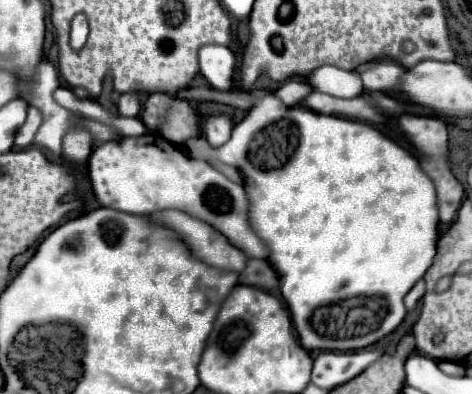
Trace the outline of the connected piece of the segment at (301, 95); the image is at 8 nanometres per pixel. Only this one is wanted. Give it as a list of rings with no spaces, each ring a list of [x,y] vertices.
[[[289,79],[289,81],[285,81],[275,93],[277,93],[277,97],[279,97],[285,105],[293,107],[293,105],[297,105],[299,101],[303,101],[303,99],[311,93],[311,87],[309,87],[307,83]]]

